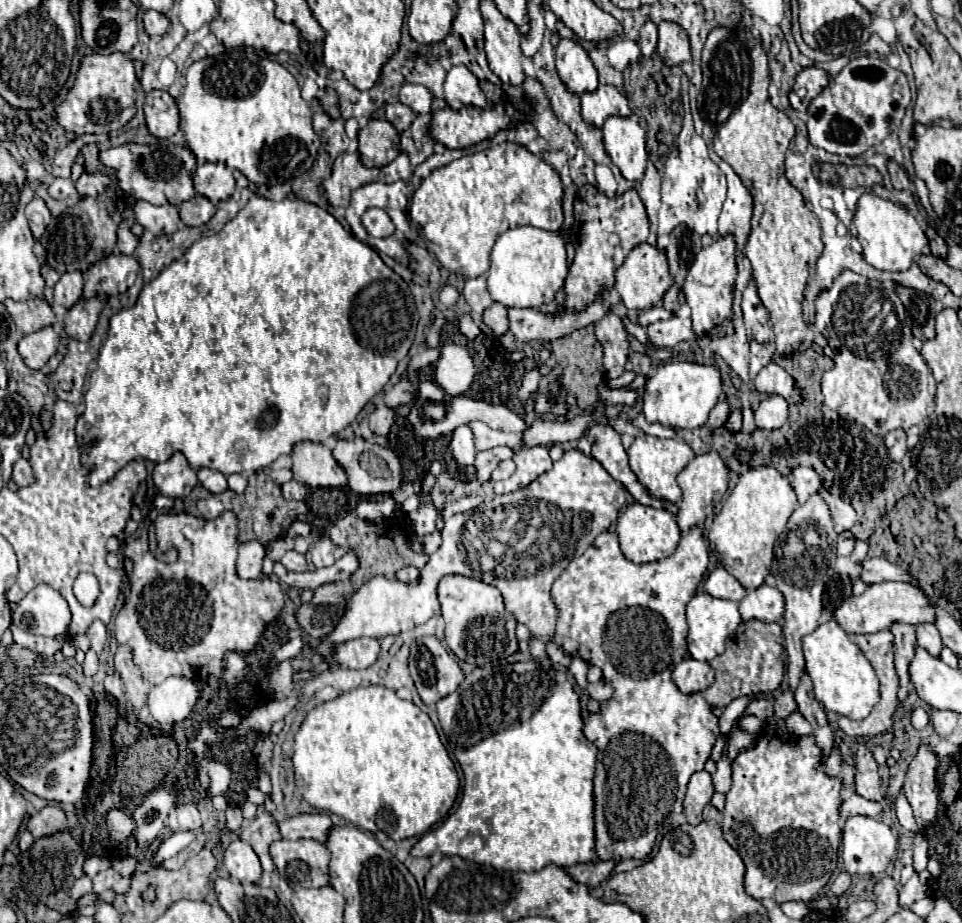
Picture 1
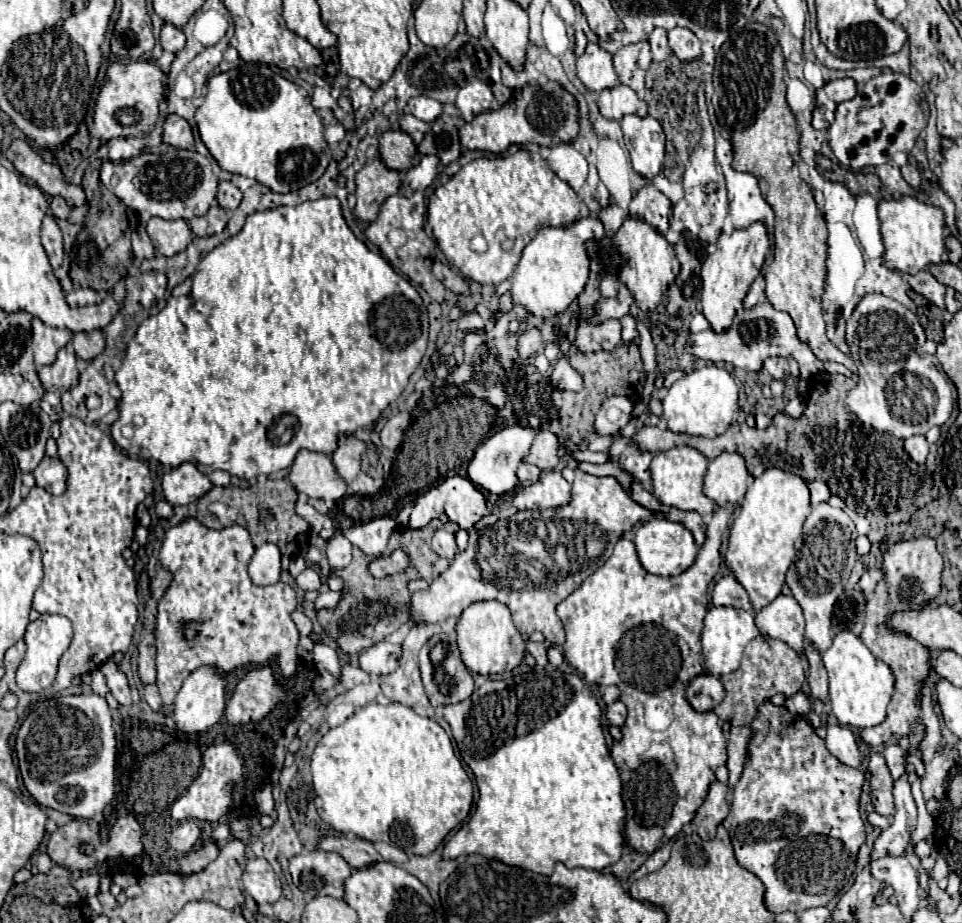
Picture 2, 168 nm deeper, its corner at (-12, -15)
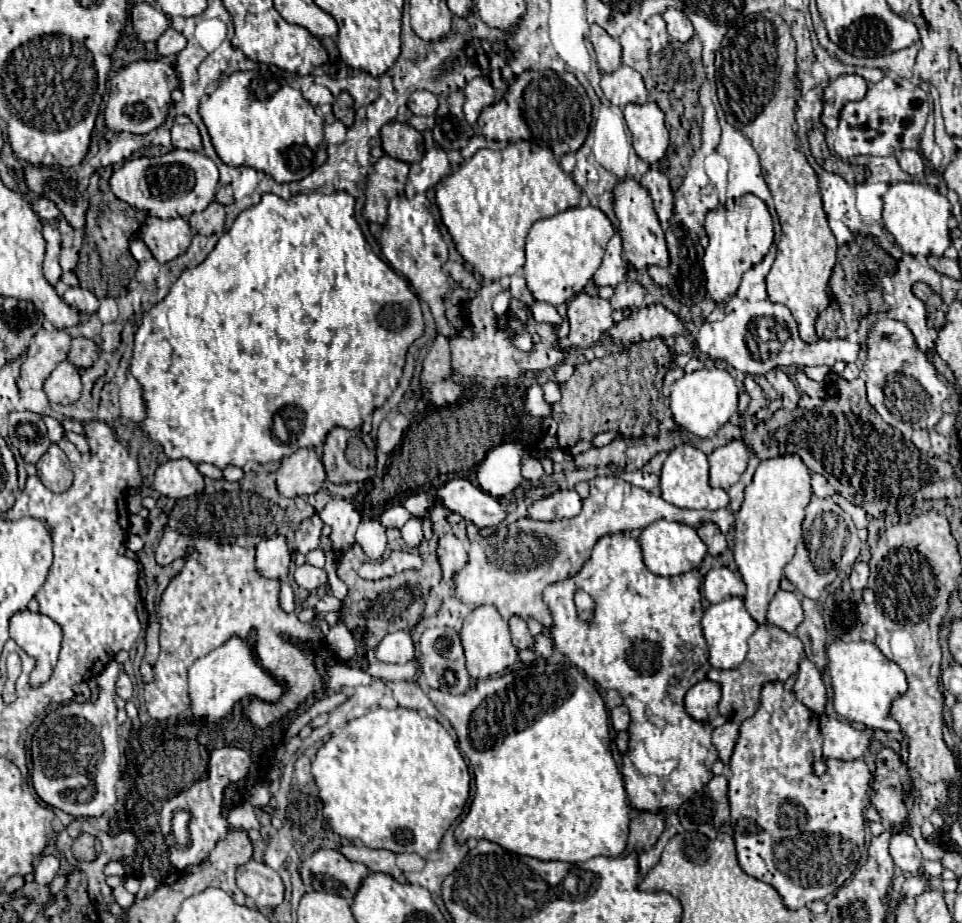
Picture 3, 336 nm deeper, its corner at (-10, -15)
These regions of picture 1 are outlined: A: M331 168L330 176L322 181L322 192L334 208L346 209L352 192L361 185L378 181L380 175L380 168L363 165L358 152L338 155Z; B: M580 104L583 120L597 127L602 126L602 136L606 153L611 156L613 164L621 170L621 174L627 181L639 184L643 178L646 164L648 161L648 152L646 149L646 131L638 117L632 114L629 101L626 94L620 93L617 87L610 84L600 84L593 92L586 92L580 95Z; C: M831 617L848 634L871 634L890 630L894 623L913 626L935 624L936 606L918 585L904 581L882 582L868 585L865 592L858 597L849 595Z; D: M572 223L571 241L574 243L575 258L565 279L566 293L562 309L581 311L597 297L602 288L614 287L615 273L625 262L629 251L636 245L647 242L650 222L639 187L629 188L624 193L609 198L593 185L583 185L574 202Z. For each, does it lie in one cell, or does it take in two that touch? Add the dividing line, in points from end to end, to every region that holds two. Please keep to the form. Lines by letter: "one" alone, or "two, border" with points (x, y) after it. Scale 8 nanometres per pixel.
A: one
B: two, border (632, 114), (627, 116), (612, 114), (603, 122), (602, 126)
C: one
D: one

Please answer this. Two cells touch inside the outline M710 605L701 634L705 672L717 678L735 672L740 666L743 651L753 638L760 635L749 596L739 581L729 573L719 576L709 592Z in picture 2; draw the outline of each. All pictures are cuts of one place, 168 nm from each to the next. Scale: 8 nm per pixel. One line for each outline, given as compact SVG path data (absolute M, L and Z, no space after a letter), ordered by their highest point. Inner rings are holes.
M729 573L719 576L709 592L710 606L753 611L749 596L739 581Z
M709 605L701 634L702 655L706 673L720 678L730 672L735 672L739 668L747 644L760 635L754 618L754 611Z

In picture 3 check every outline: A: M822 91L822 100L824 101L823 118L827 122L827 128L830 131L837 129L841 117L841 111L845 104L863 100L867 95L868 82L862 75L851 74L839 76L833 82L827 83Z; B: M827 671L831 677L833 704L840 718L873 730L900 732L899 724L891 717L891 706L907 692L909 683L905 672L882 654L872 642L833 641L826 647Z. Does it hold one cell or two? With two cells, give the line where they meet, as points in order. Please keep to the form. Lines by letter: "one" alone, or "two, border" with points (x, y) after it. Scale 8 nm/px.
A: one
B: one

